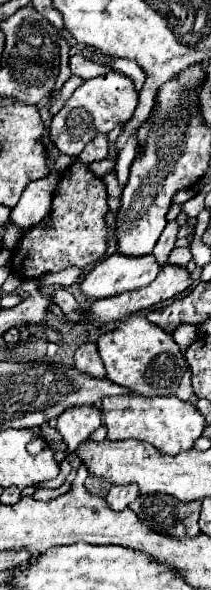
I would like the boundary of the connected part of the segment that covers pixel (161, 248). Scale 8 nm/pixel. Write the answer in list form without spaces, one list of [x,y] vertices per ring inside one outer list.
[[[169,221],[167,227],[163,229],[163,233],[161,233],[161,237],[159,237],[159,241],[157,241],[155,249],[153,249],[153,255],[155,255],[159,265],[167,263],[173,247],[175,247],[175,241],[177,241],[177,231],[179,231],[177,221]]]

